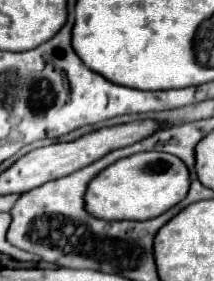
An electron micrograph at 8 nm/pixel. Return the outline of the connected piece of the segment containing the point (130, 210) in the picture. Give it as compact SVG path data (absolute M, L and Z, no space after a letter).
M143 151L123 157L99 171L87 185L85 211L103 221L145 221L177 205L189 191L189 171L179 157L161 151Z

